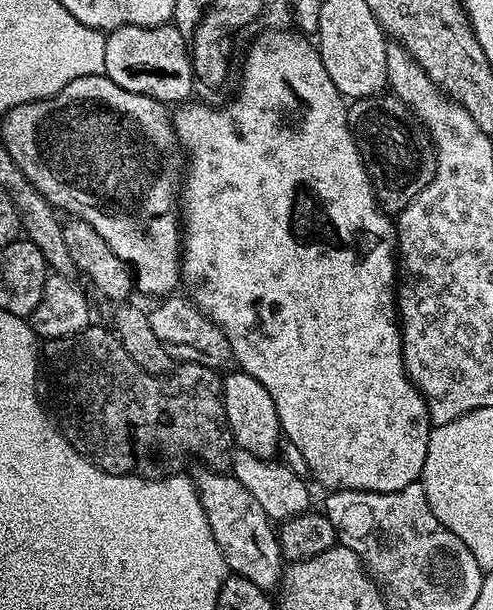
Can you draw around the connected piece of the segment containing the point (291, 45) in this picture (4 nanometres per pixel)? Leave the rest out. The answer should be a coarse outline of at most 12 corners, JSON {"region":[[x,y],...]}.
{"region":[[306,34],[174,112],[181,283],[312,480],[433,426],[397,227]]}

